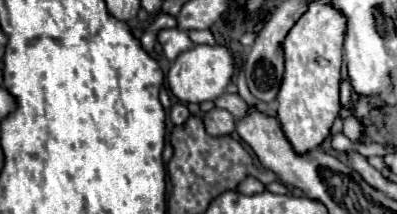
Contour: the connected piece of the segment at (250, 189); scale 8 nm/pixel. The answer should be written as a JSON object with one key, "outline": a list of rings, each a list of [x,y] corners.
{"outline":[[[247,177],[247,179],[236,188],[236,191],[243,195],[255,195],[255,193],[265,191],[265,185],[263,185],[261,181],[257,181],[255,177]]]}

